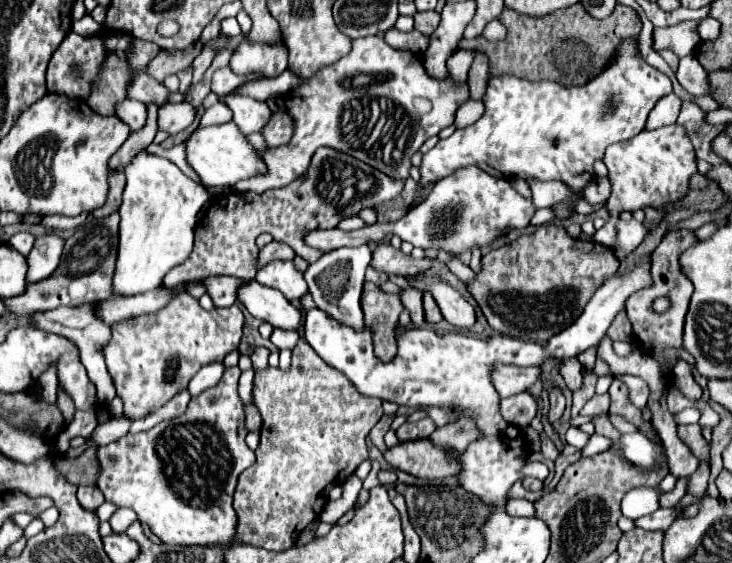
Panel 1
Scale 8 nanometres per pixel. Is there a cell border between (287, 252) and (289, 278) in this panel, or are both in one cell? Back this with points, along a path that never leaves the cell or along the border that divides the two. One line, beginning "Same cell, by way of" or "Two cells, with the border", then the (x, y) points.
Two cells, with the border (257, 269), (260, 269), (262, 266), (265, 266), (266, 264), (269, 264), (271, 261), (293, 261)

